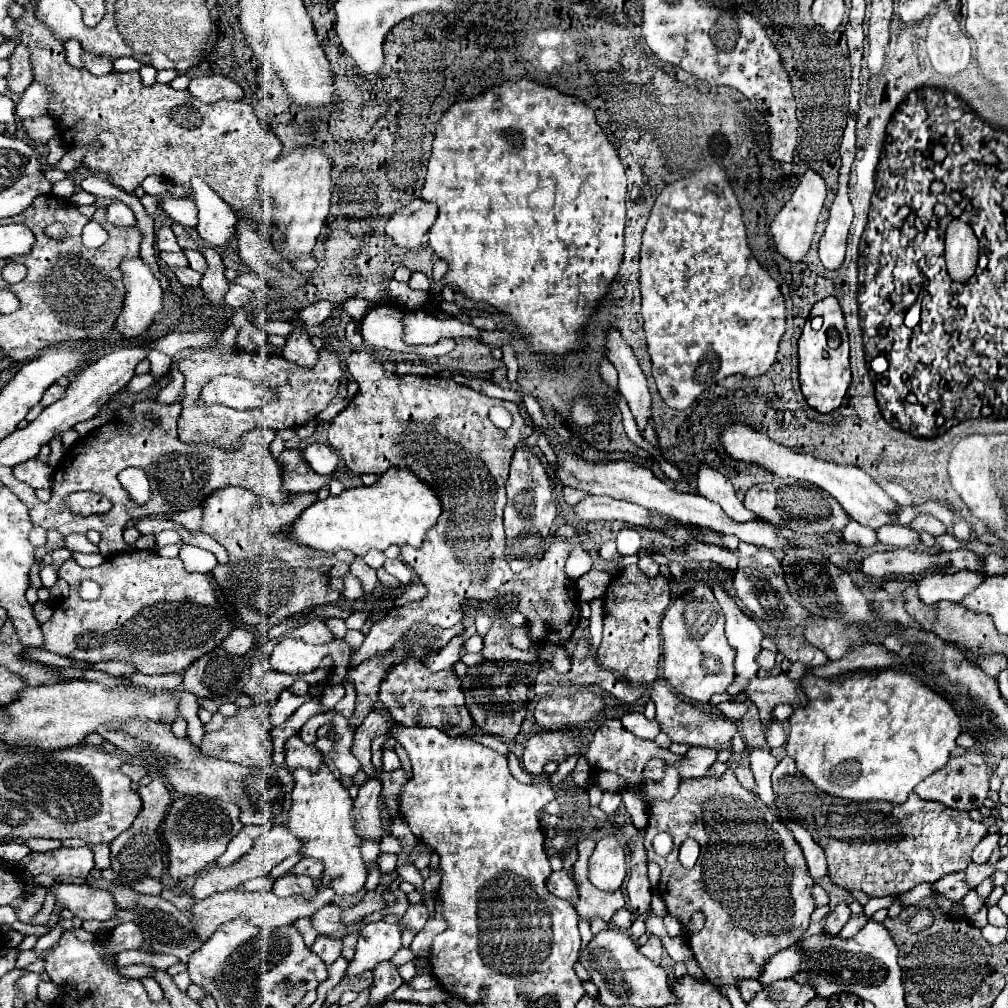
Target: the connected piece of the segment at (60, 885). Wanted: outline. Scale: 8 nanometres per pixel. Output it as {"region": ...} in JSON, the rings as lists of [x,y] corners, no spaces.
{"region":[[[55,882],[49,890],[55,894],[57,904],[81,920],[111,920],[115,916],[115,900],[107,890],[73,882]]]}

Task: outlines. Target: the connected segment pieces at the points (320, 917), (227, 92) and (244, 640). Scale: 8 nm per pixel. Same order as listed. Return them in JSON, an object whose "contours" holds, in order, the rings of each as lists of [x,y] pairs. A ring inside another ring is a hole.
{"contours":[[[[327,904],[325,908],[317,910],[311,916],[311,926],[317,930],[317,934],[333,934],[337,930],[343,930],[347,926],[343,926],[339,922],[339,914],[341,914],[341,908],[337,908],[333,904]]],[[[210,75],[193,78],[189,83],[189,92],[201,102],[217,102],[217,100],[241,100],[243,88],[223,75]]],[[[237,628],[233,630],[223,642],[221,642],[221,650],[233,654],[233,656],[243,656],[245,652],[249,652],[255,646],[255,636],[251,630],[247,628]]]]}

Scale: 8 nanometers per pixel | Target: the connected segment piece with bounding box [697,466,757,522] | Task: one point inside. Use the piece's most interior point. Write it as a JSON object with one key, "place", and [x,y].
{"place":[713,485]}

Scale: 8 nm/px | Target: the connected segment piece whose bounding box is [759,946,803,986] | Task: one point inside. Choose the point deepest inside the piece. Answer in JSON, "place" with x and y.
{"place":[783,965]}

